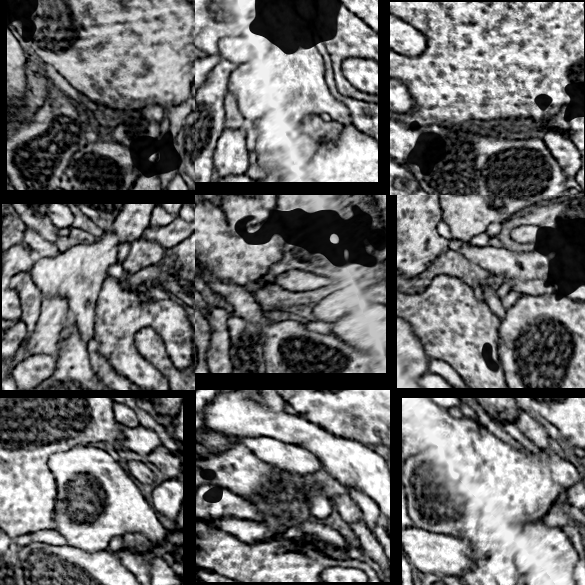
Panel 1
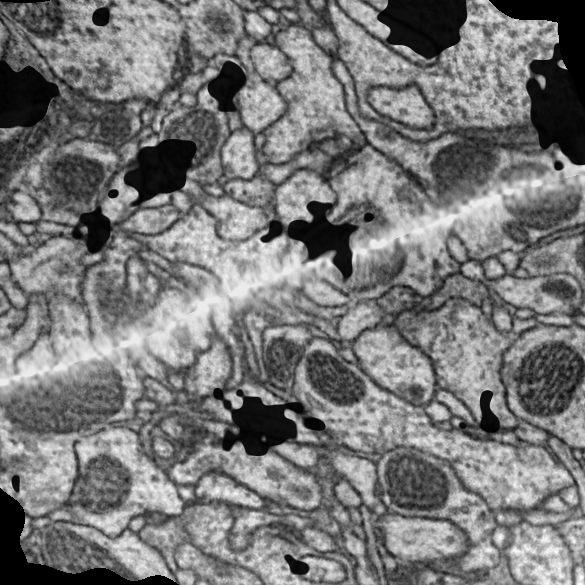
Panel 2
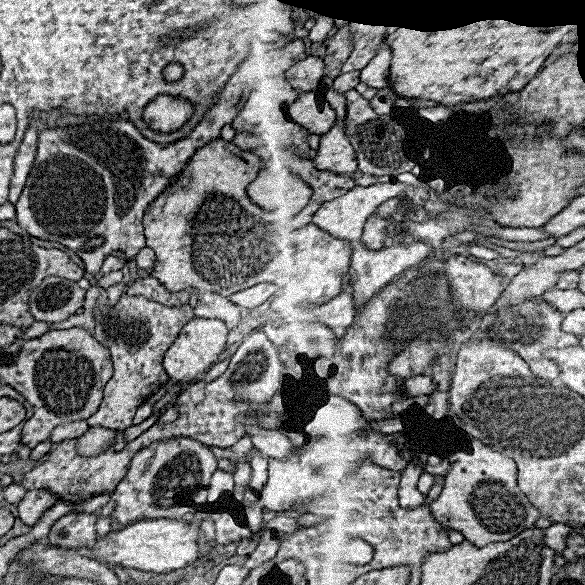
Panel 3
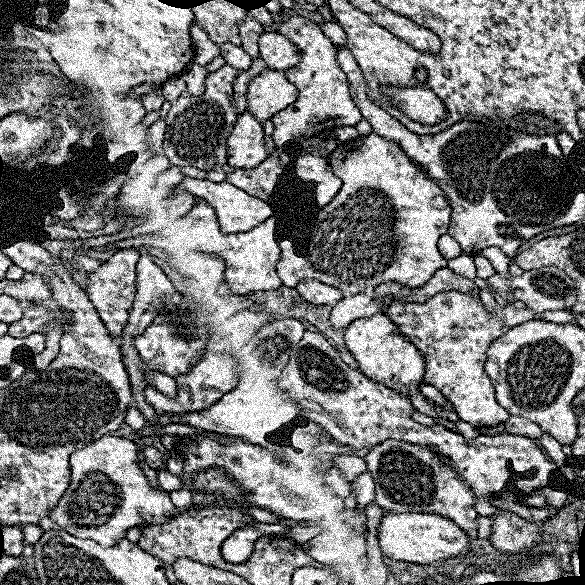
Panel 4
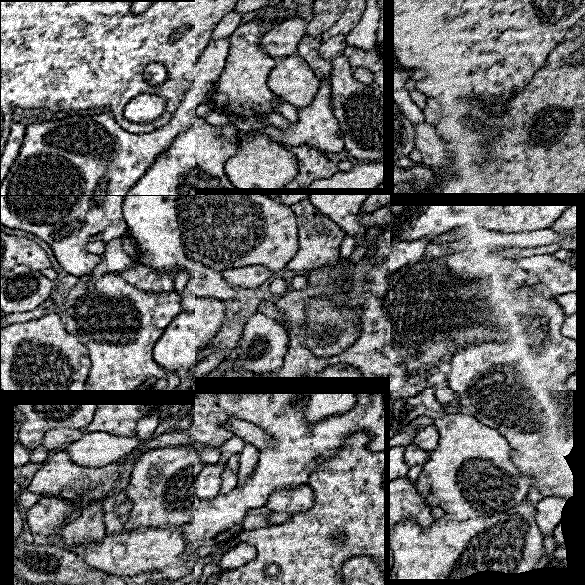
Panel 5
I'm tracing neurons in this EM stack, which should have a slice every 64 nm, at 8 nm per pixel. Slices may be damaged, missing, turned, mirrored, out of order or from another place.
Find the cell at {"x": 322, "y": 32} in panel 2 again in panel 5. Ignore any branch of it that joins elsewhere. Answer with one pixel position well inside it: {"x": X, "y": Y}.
{"x": 230, "y": 23}

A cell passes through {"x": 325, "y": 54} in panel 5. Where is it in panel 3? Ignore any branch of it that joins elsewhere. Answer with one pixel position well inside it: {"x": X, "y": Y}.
{"x": 345, "y": 82}

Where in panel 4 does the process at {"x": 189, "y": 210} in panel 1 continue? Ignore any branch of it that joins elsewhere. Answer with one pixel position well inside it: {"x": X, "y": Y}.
{"x": 181, "y": 203}

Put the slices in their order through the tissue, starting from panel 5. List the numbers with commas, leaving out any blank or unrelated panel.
5, 3, 4, 2, 1

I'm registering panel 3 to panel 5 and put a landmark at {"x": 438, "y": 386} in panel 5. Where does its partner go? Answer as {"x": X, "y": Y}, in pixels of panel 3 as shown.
{"x": 441, "y": 400}

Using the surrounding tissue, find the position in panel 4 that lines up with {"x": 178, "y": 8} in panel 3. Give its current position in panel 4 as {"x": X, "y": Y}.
{"x": 418, "y": 8}

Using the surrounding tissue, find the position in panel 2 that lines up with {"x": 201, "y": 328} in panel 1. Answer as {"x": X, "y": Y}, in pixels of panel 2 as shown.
{"x": 233, "y": 335}

